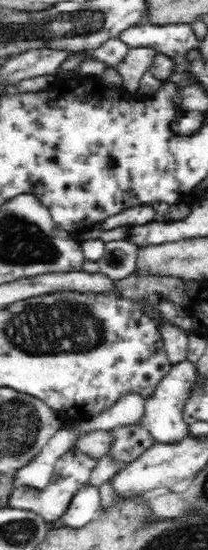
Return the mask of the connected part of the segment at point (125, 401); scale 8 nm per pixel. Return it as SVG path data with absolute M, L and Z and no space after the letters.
M137 391L124 393L108 409L93 414L88 421L77 423L77 431L94 431L94 429L114 429L116 425L139 421L145 410L145 397Z

